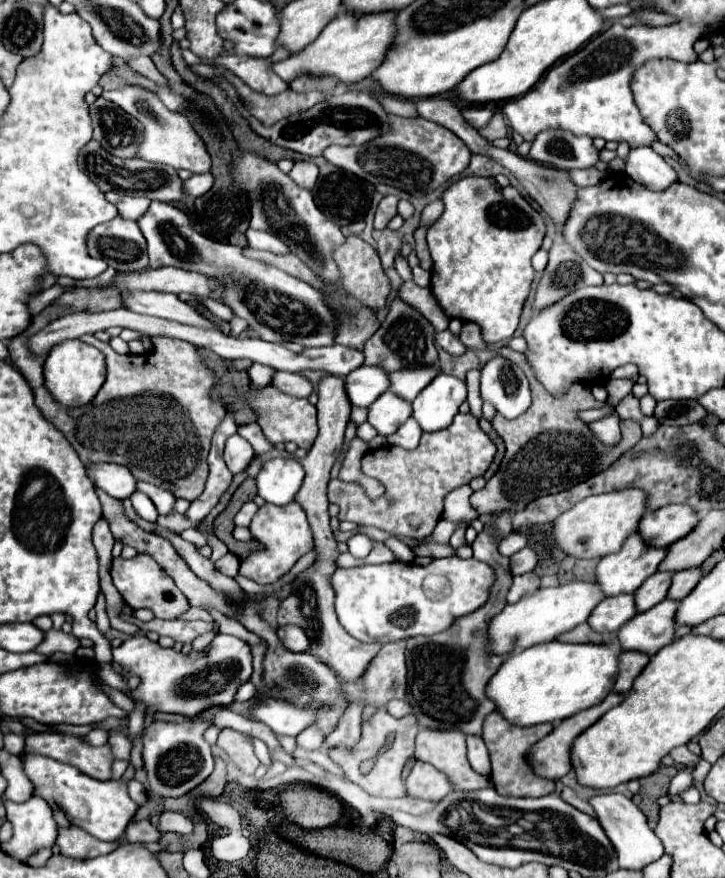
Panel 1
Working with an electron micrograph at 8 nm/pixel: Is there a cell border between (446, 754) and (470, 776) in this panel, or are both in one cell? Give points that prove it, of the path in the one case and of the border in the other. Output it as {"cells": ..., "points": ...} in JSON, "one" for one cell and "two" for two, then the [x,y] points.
{"cells":"one","points":[[457,766]]}

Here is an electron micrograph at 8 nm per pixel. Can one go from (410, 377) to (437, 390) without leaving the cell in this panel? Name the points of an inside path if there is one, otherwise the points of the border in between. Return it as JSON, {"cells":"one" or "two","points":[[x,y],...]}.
{"cells":"two","points":[[412,403],[419,395],[419,392],[425,386],[428,386],[431,380],[442,371]]}

